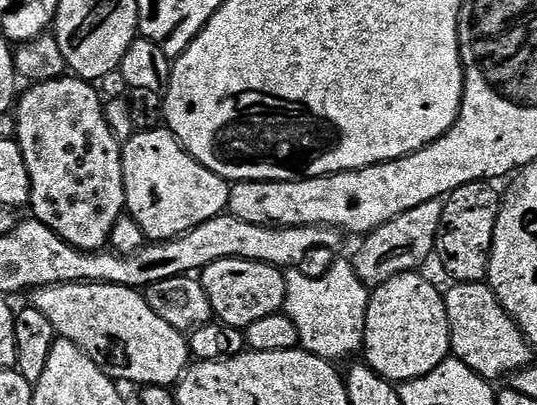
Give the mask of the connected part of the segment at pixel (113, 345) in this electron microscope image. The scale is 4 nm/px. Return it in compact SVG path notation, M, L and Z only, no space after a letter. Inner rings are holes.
M60 282L32 291L31 305L51 320L58 338L74 342L118 383L134 382L137 388L173 388L191 365L188 337L155 316L140 289L111 286L107 282Z

